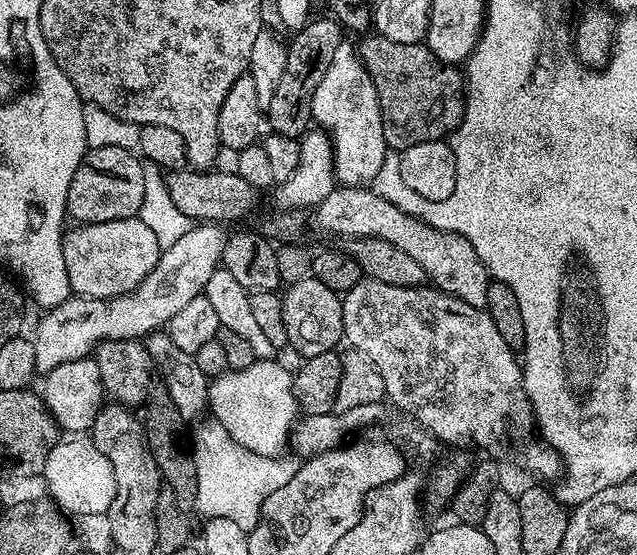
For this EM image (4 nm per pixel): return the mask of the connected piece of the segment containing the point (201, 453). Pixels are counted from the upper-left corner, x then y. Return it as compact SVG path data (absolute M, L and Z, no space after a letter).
M203 420L194 427L193 453L197 468L197 492L193 505L203 513L204 519L233 520L233 524L238 524L248 532L259 522L261 504L265 504L265 500L273 496L277 488L285 488L285 484L293 480L300 467L294 457L267 457L250 451L239 444L216 420Z

